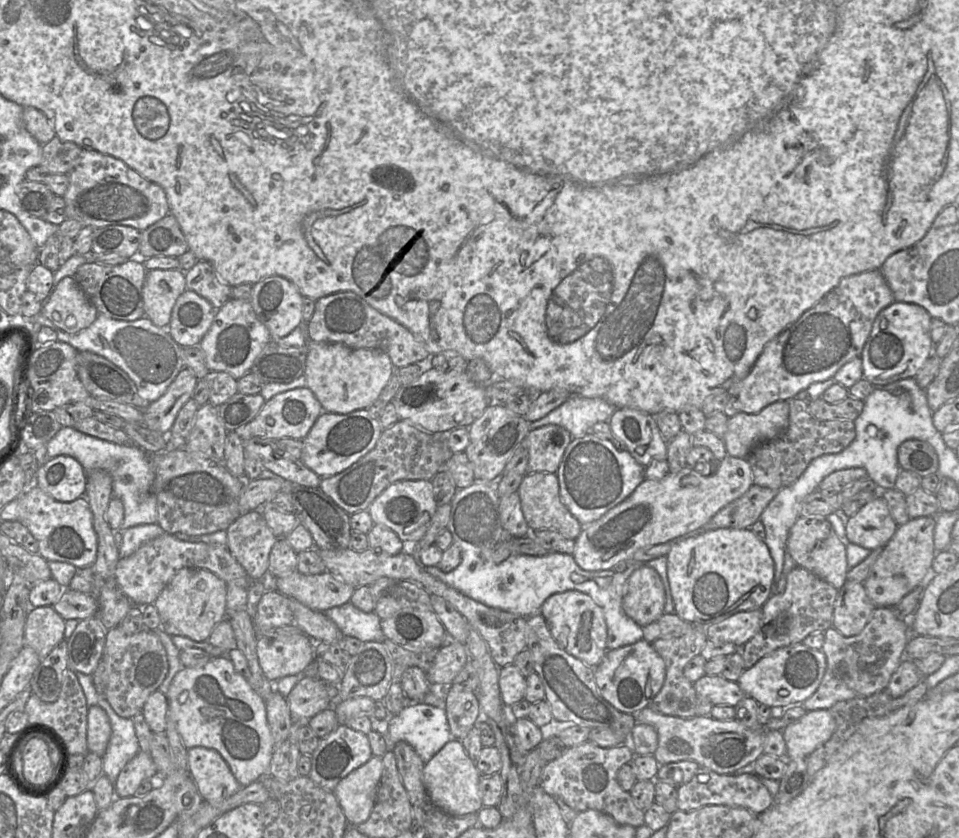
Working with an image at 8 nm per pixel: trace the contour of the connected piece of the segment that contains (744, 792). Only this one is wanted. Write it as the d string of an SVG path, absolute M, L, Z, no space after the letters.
M699 767L688 783L677 787L677 792L680 811L692 811L707 805L725 805L745 808L760 815L774 803L773 796L756 774L717 774L705 767Z

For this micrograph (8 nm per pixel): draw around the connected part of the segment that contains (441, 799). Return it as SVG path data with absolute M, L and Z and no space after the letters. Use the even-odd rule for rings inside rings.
M455 738L446 743L424 765L423 770L423 783L430 801L451 816L477 813L483 807L479 791L480 778L475 761L468 756L461 741Z

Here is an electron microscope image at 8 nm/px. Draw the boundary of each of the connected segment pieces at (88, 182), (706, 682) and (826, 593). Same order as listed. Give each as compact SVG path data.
M83 149L78 163L68 173L69 185L62 196L67 219L80 222L83 227L130 226L143 231L170 213L164 189L128 167L122 160L98 151Z
M706 674L693 684L696 693L707 698L713 705L735 707L746 696L737 681L730 681L721 676L721 674Z
M796 566L787 575L786 589L783 593L772 593L766 603L761 607L762 619L755 635L739 648L744 659L745 669L756 664L766 654L789 645L802 643L803 639L814 632L825 632L832 626L834 603L839 589L821 579L807 569Z

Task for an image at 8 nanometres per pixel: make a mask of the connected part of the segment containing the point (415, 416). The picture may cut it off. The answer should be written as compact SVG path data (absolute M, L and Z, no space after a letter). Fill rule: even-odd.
M435 368L424 371L407 385L401 385L390 402L400 421L409 422L426 433L469 427L489 406L485 388L472 382L466 372L443 372Z

